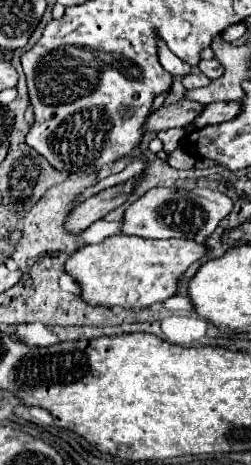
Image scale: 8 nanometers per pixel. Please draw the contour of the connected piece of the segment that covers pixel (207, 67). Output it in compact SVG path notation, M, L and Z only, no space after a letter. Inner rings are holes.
M210 59L210 61L200 61L198 63L198 69L208 77L208 79L218 79L222 73L224 73L224 69L222 69L222 65L216 61L216 59Z

